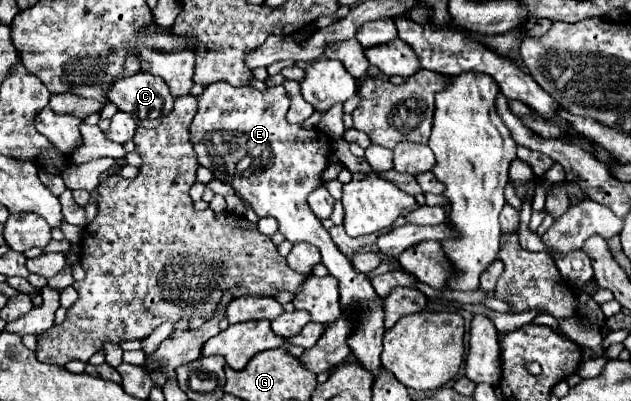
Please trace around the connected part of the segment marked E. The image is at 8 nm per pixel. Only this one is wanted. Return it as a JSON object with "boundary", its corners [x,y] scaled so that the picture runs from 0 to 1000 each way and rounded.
{"boundary":[[[341,204],[312,239],[315,274],[303,309],[303,359],[312,379],[315,409],[331,419],[344,449],[366,459],[388,504],[407,529],[410,544],[433,539],[442,554],[442,579],[461,603],[490,603],[506,618],[509,658],[525,688],[537,698],[537,733],[544,768],[575,768],[575,798],[553,868],[569,908],[591,933],[604,928],[604,858],[607,858],[607,763],[578,683],[556,668],[556,648],[537,628],[509,549],[493,529],[487,484],[509,464],[509,429],[525,384],[525,344],[506,319],[480,324],[474,309],[452,299],[458,244],[448,214],[429,214],[420,229],[404,219],[369,219],[366,209]]]}

